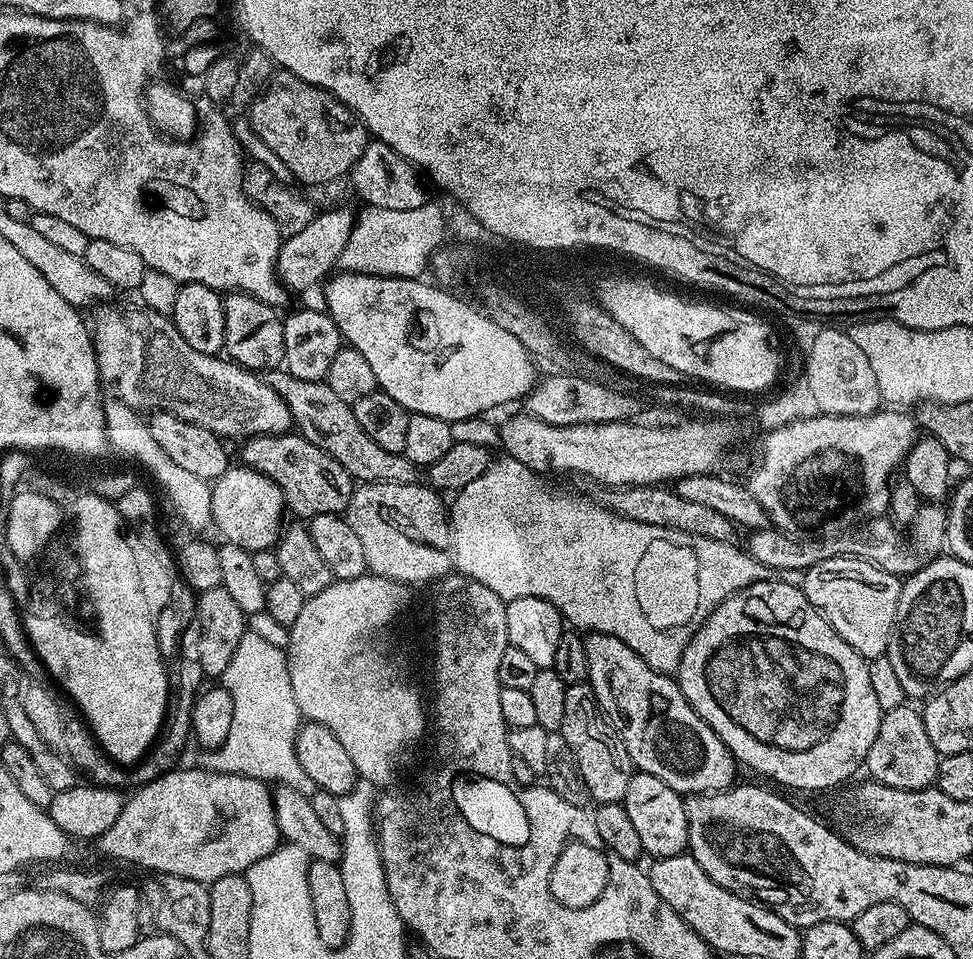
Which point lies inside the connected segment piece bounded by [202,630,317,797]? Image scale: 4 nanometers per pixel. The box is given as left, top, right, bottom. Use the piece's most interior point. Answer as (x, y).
(262, 742)

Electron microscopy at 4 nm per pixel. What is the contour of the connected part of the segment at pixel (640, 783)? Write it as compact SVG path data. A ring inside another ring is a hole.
M633 771L630 786L626 786L626 794L622 801L626 814L634 821L638 830L638 839L642 841L645 853L649 857L679 856L688 847L688 827L686 826L685 797L679 792L670 790L662 778L654 778L654 774Z

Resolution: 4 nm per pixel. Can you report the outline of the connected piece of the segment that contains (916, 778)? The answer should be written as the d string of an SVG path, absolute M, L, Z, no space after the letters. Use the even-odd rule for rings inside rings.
M905 703L881 715L878 738L870 746L866 772L878 784L898 790L922 790L935 785L940 758L934 742L930 742L930 734L926 734L923 715Z

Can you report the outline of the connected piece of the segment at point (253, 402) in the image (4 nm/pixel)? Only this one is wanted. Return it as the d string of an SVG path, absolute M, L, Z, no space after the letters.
M104 306L99 309L100 312L96 316L96 325L91 325L92 346L96 351L96 361L98 362L98 370L100 371L100 379L103 387L108 388L115 399L126 402L126 406L135 408L141 414L151 414L155 411L169 412L178 418L182 418L186 422L194 422L194 426L202 426L206 430L210 430L213 434L221 438L227 438L229 441L243 441L250 436L282 436L285 432L293 427L292 415L286 406L286 402L282 402L280 395L276 393L265 379L262 379L257 373L249 372L248 369L240 367L239 364L233 364L227 358L217 358L215 356L207 356L206 354L198 354L198 350L194 350L194 346L186 343L186 338L182 338L182 334L178 334L178 330L172 324L171 319L157 312L149 312L143 307L136 308L108 308L112 306Z

